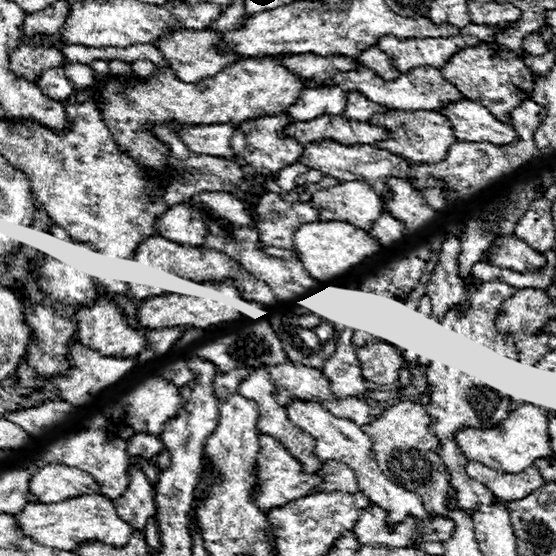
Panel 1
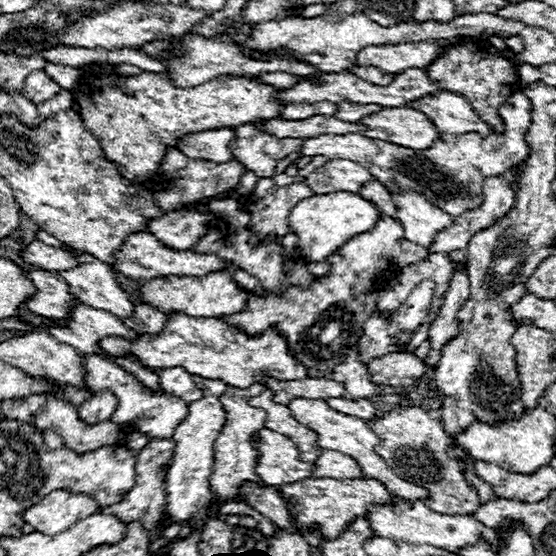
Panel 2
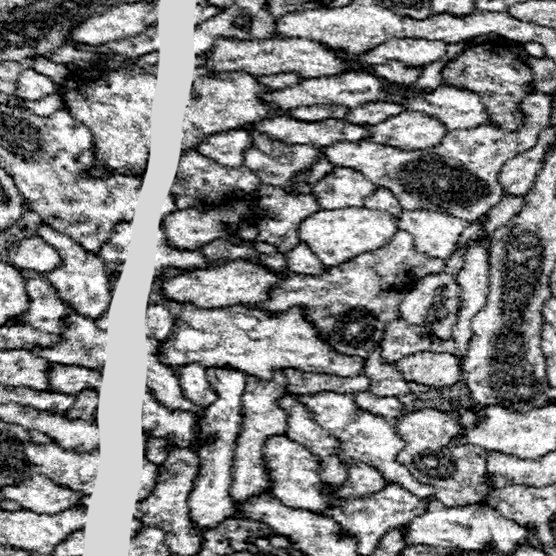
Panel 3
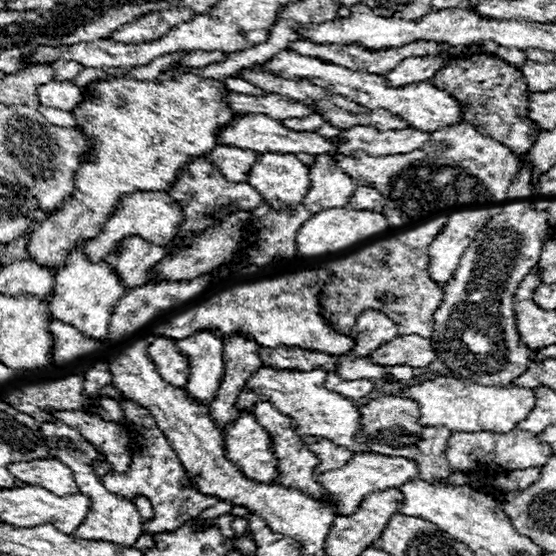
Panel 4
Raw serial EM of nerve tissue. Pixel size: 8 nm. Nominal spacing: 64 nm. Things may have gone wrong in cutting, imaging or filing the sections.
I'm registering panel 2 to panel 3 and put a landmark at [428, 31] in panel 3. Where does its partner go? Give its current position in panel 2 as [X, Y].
[408, 34]

